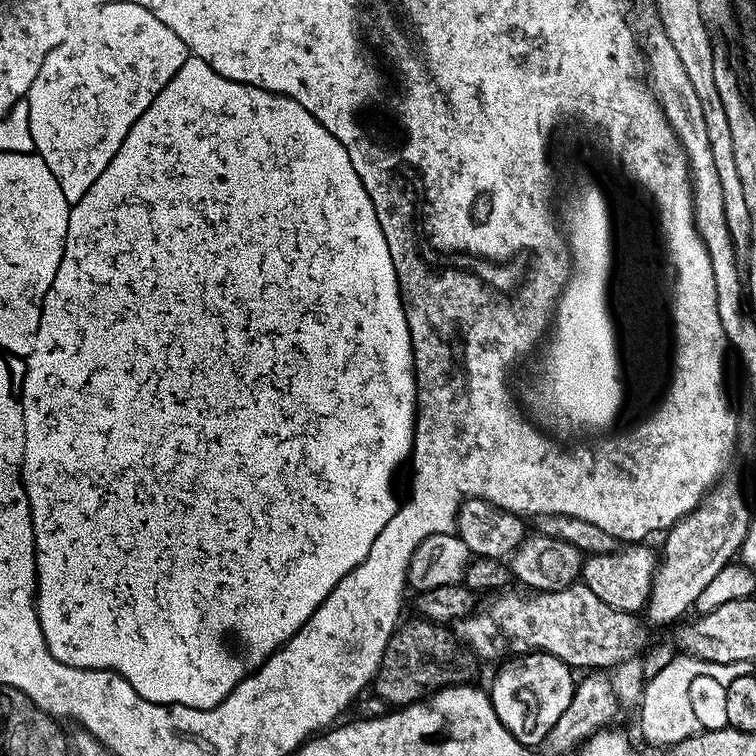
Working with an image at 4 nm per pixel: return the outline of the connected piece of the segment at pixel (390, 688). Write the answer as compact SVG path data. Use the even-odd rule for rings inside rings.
M405 619L393 632L382 654L382 662L376 671L374 681L376 696L380 700L385 700L388 706L415 704L417 700L424 700L427 696L441 692L451 685L469 683L473 679L471 676L476 672L476 664L478 665L477 657L473 656L471 651L465 650L445 625L436 624L433 620L411 619Z

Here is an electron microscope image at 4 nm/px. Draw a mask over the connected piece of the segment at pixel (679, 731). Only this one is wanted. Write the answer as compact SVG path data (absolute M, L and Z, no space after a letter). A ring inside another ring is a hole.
M687 654L677 655L675 660L670 662L664 670L644 686L644 695L639 701L640 707L640 732L648 744L660 744L667 746L682 742L688 736L701 731L697 715L694 714L689 705L688 683L693 676L703 673L708 677L718 678L725 685L728 685L740 675L753 675L754 668L749 662L734 662L733 664L719 664L718 662L706 662L696 656Z

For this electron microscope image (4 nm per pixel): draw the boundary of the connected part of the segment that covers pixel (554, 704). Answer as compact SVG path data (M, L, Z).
M545 652L523 653L505 661L500 667L490 687L495 713L516 740L525 747L537 747L569 706L575 688L575 673L561 659Z

